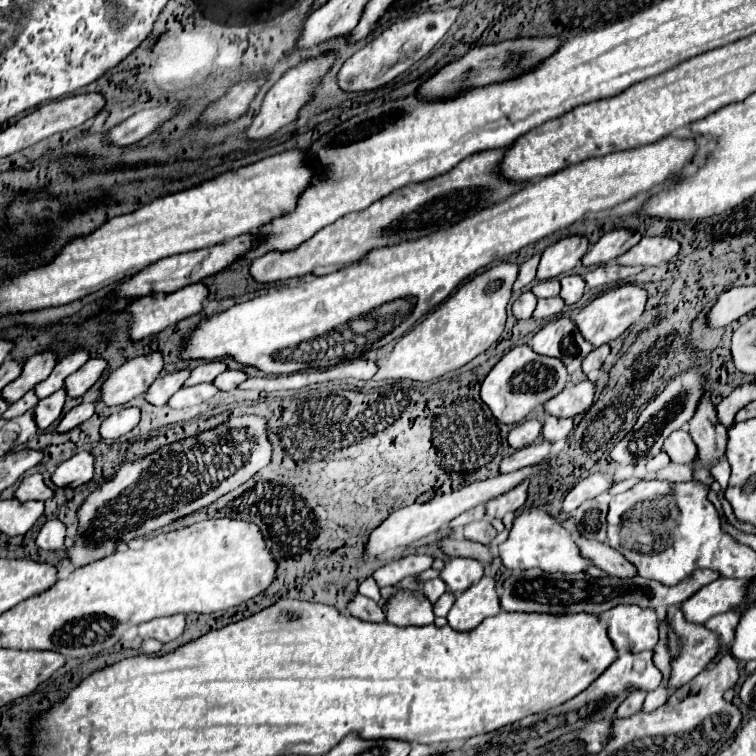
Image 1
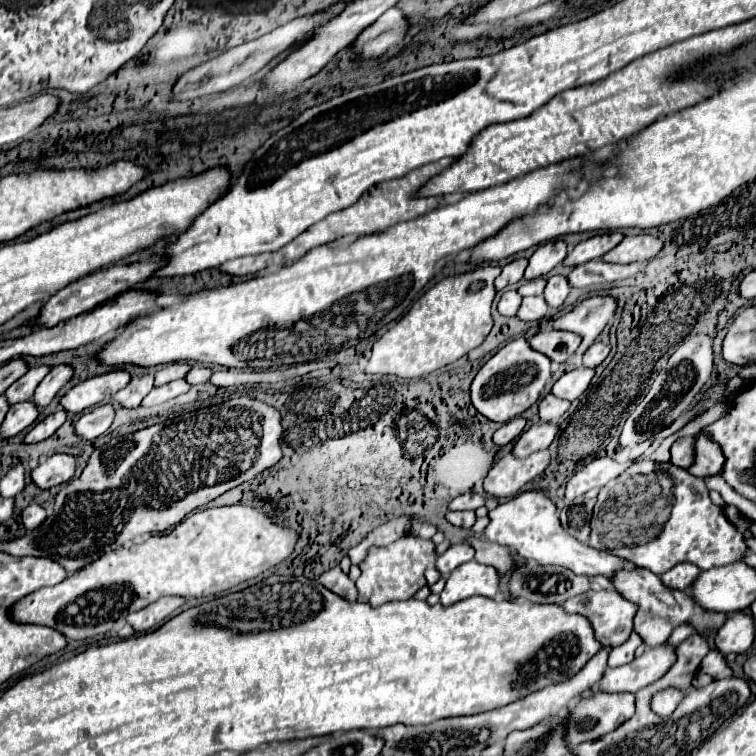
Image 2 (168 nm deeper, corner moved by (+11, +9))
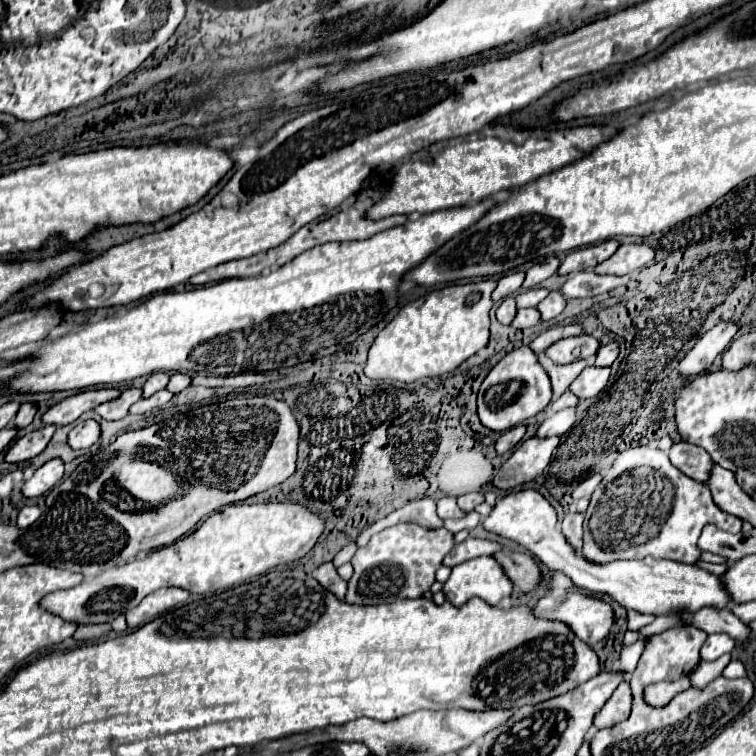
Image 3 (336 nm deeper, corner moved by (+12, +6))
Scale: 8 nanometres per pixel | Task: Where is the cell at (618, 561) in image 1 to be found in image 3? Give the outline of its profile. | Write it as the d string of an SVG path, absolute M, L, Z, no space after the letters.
M704 606L704 610L698 610L696 614L680 614L680 620L686 626L694 624L696 628L704 630L706 634L726 632L736 642L744 642L750 634L750 628L742 624L740 618L732 614L732 610L708 610L708 606Z

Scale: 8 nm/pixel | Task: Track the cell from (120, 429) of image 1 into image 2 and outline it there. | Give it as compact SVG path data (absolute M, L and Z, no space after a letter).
M101 405L89 413L83 413L81 419L75 423L75 435L87 441L97 439L111 427L113 417L115 417L115 411L111 405Z

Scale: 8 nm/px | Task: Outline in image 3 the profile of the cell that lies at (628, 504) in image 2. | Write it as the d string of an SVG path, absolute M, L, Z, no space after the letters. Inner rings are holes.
M630 448L622 452L614 468L594 490L584 520L584 558L606 564L628 558L666 558L694 564L700 560L698 538L706 524L738 534L742 520L720 510L706 484L696 482L672 466L666 452L656 448ZM640 492L640 498L636 498Z

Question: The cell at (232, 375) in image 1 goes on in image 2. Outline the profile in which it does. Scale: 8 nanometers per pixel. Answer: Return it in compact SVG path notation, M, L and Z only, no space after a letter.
M193 365L191 371L185 375L185 381L189 385L199 385L199 383L207 383L211 377L211 369L203 367L203 365Z

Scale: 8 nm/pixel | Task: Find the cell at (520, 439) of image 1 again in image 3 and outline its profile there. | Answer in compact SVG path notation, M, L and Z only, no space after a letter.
M518 424L518 426L502 432L500 438L496 440L496 452L498 452L498 454L504 454L504 452L512 450L512 448L522 440L524 432L526 432L526 426L524 426L524 424Z

